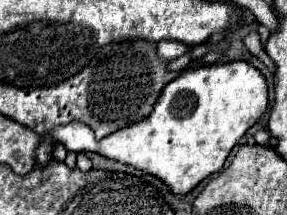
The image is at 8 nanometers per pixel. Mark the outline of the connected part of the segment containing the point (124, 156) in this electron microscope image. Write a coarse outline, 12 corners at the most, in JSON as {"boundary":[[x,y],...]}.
{"boundary":[[251,63],[187,69],[147,119],[101,141],[79,121],[53,145],[155,175],[185,197],[265,109]]}

